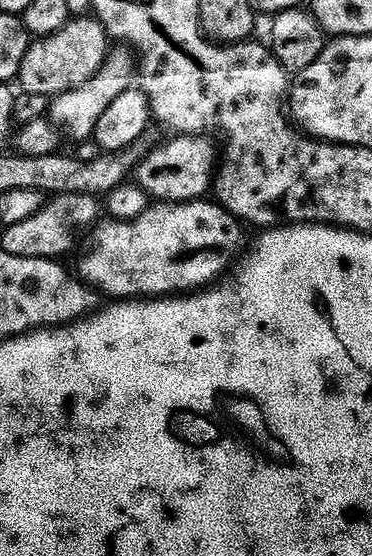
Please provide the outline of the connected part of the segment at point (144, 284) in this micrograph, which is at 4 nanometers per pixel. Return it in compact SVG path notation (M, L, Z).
M208 199L208 201L191 201L186 203L161 203L155 209L148 208L140 216L128 223L110 223L111 225L104 224L102 228L98 230L97 238L99 242L95 246L90 246L91 254L83 261L83 273L81 277L84 282L90 288L98 291L100 294L106 295L108 293L111 297L117 297L113 299L167 299L172 295L191 295L196 291L203 291L206 285L214 283L218 277L223 277L231 269L231 260L238 255L243 249L243 229L244 226L240 224L233 214L227 212L222 205L216 203L214 200Z

